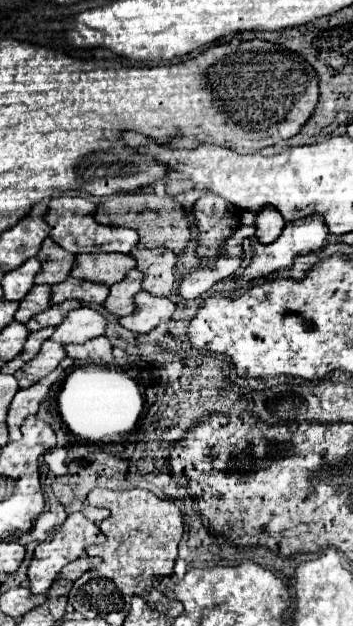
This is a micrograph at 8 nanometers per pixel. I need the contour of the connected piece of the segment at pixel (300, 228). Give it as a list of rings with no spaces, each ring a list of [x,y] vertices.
[[[317,215],[293,221],[293,223],[287,223],[283,233],[269,245],[261,245],[257,239],[251,239],[255,255],[253,255],[253,261],[249,263],[249,267],[239,271],[241,283],[247,283],[247,281],[257,279],[257,277],[265,277],[265,275],[269,275],[273,271],[279,271],[279,269],[291,269],[297,255],[323,249],[327,245],[327,239],[329,239],[329,229],[327,229],[325,221],[321,221],[321,217],[317,217]]]

